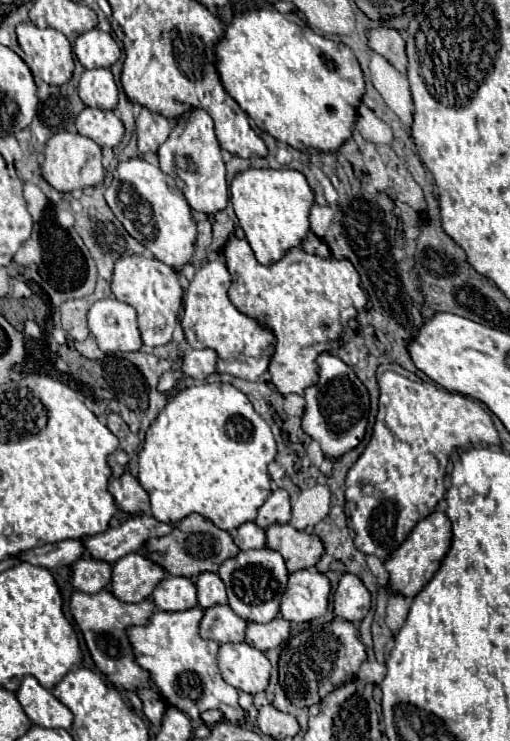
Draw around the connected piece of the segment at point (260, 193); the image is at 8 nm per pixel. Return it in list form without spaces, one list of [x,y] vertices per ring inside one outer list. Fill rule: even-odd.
[[[247,169],[231,181],[231,201],[245,237],[261,265],[279,261],[289,249],[299,247],[309,231],[309,209],[315,203],[303,173],[293,169]]]

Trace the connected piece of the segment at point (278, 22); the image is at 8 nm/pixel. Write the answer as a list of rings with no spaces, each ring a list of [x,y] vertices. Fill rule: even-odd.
[[[259,9],[237,15],[233,23],[227,25],[225,37],[217,45],[215,57],[217,73],[225,91],[239,103],[239,107],[255,121],[261,131],[267,131],[277,141],[287,143],[299,151],[315,149],[331,153],[351,139],[357,107],[365,93],[365,81],[363,71],[347,45],[321,37],[311,29],[303,29],[279,11]]]

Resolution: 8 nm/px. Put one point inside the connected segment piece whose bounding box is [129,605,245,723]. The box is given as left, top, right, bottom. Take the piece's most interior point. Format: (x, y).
(184, 665)

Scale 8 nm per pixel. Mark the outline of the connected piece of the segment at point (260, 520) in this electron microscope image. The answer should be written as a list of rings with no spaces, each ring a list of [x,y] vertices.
[[[275,489],[263,507],[257,513],[255,523],[263,529],[267,529],[273,523],[289,523],[291,519],[291,505],[289,505],[289,495],[285,489]]]

